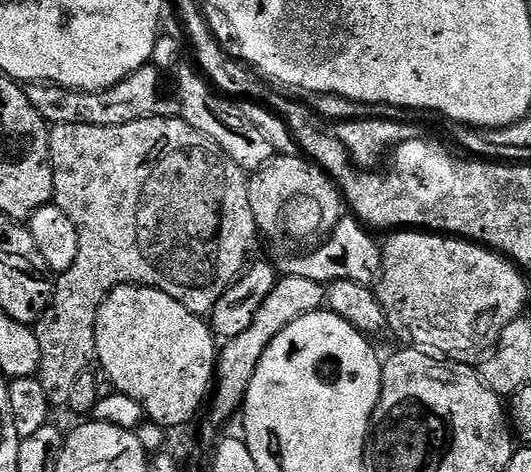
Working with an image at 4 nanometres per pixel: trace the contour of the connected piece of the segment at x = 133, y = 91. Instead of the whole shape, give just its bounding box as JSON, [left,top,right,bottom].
[24,64,162,127]

